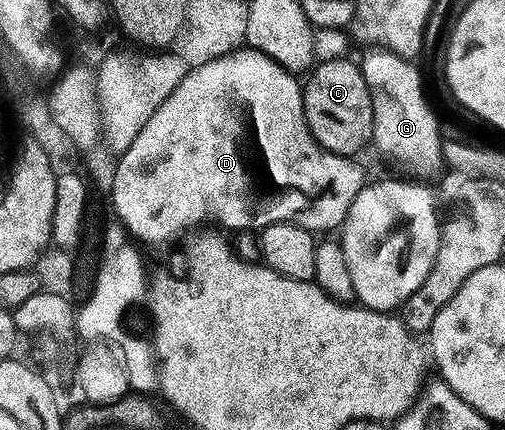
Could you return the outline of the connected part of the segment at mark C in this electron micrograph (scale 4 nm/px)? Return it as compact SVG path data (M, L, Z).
M342 55L313 62L301 74L298 98L312 139L316 139L316 143L332 155L358 159L370 148L370 86L364 73L362 77L361 71L352 62Z

